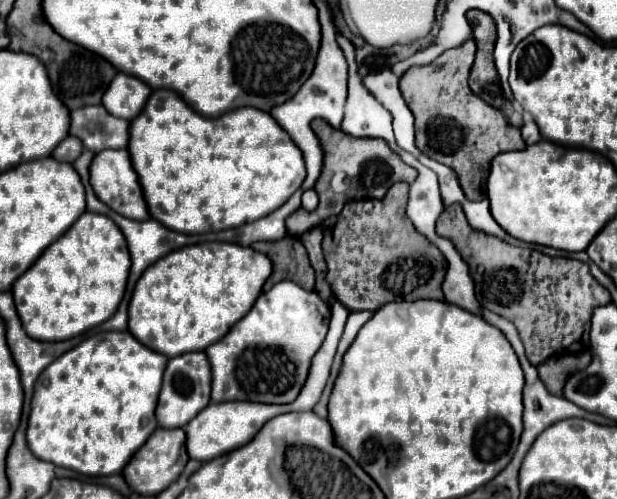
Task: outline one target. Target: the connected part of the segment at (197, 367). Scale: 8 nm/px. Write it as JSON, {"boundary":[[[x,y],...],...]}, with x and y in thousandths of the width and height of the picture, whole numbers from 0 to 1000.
{"boundary":[[[329,705],[277,717],[264,754],[264,778],[254,806],[254,846],[261,858],[297,858],[342,806],[342,733]]]}

